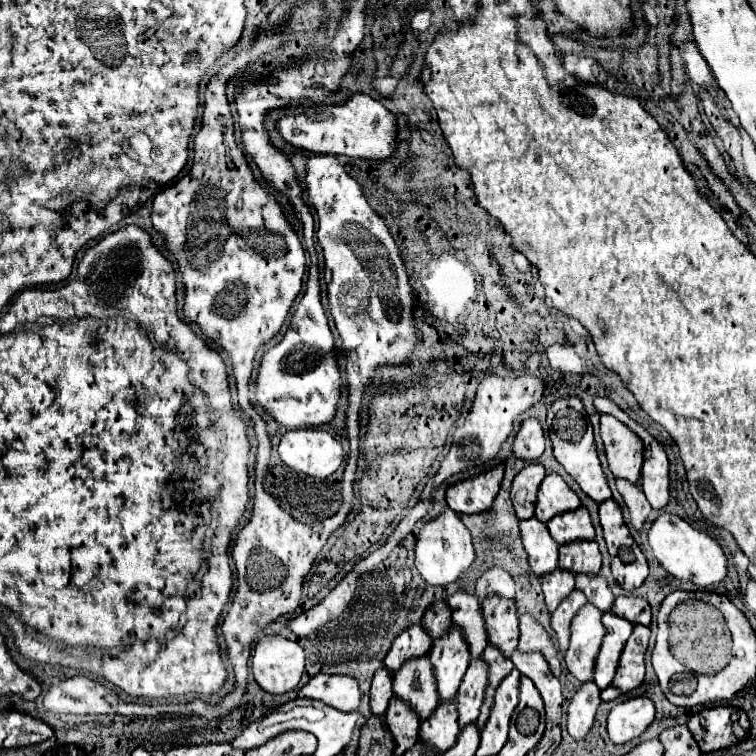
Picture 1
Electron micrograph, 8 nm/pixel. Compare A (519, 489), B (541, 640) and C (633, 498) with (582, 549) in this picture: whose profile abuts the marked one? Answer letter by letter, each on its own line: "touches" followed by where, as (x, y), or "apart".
A: apart
B: apart
C: apart

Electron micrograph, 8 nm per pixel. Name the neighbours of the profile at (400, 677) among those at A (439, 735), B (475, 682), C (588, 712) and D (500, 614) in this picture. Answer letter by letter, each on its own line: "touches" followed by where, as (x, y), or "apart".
A: touches (430, 714)
B: apart
C: apart
D: apart

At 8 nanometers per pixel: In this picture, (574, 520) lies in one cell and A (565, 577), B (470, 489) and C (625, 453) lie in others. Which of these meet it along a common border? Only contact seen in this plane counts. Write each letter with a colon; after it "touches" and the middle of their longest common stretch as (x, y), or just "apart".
A: apart
B: apart
C: apart

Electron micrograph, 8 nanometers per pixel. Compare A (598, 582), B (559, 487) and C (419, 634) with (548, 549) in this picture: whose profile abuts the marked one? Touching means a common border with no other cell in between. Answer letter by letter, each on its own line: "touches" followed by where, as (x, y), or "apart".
A: apart
B: touches (540, 520)
C: apart

